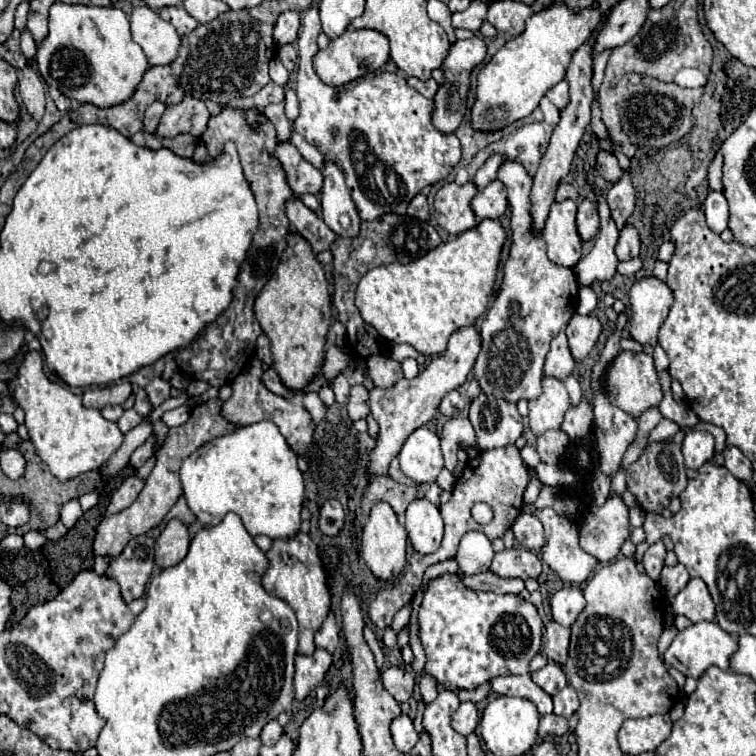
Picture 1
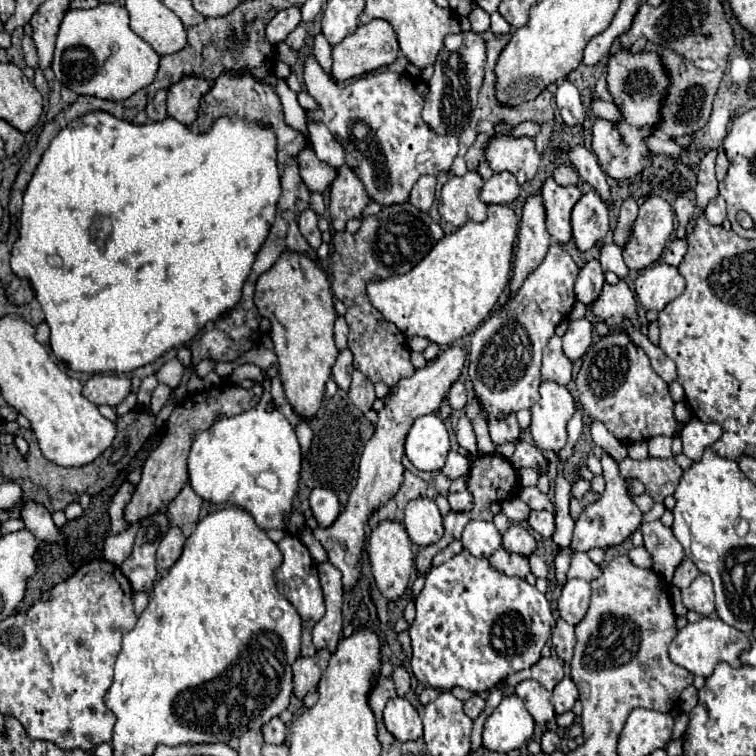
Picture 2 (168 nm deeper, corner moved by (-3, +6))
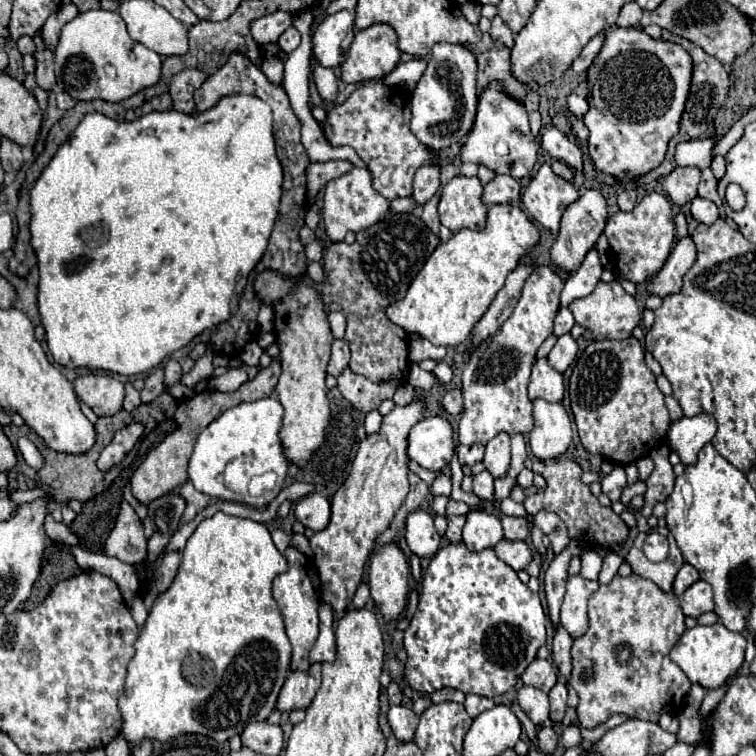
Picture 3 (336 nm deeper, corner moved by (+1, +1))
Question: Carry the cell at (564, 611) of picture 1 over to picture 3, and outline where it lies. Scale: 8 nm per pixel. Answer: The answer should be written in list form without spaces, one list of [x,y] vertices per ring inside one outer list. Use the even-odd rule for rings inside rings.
[[[582,575],[568,577],[568,581],[566,581],[566,595],[564,595],[564,601],[562,601],[560,621],[562,621],[562,627],[574,639],[584,635],[586,629],[588,629],[586,603],[596,589],[598,589],[598,581],[588,581]]]

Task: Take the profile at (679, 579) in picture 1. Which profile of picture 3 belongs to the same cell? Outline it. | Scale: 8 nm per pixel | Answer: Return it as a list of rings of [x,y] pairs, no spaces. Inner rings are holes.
[[[684,563],[684,565],[682,565],[682,569],[678,571],[676,579],[674,579],[674,593],[676,593],[676,595],[684,593],[684,591],[686,591],[692,583],[696,583],[698,579],[700,579],[698,571],[696,571],[690,563]]]

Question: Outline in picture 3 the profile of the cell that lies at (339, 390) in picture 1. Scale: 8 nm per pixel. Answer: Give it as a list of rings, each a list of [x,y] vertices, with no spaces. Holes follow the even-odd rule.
[[[334,339],[330,361],[328,361],[328,373],[338,377],[344,371],[344,367],[348,367],[348,361],[350,361],[350,349],[348,349],[346,341],[344,339]]]

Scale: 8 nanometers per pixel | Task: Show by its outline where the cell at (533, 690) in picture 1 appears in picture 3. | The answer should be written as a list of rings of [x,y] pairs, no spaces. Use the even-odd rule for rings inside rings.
[[[522,685],[518,689],[518,703],[520,709],[530,717],[530,721],[534,721],[534,725],[544,725],[548,723],[548,695],[536,687],[526,687]]]

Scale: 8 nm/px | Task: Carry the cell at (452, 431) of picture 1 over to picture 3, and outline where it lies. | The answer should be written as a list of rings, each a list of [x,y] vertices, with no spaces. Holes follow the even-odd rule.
[[[438,473],[436,481],[432,483],[432,493],[434,495],[450,495],[450,477],[444,473]]]

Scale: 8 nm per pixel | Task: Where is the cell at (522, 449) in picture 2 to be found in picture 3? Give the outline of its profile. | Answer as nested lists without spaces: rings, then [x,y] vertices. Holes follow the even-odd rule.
[[[528,459],[526,467],[534,473],[540,473],[546,479],[548,489],[552,489],[552,491],[540,493],[540,499],[528,499],[528,505],[524,501],[524,507],[530,515],[536,515],[540,509],[554,511],[566,523],[568,535],[572,539],[582,539],[594,547],[602,545],[602,547],[616,551],[616,553],[622,549],[622,545],[626,543],[626,537],[628,537],[628,525],[610,507],[602,507],[598,503],[598,499],[590,493],[590,487],[580,481],[582,467],[576,461],[570,461],[570,459],[556,459],[556,461]]]

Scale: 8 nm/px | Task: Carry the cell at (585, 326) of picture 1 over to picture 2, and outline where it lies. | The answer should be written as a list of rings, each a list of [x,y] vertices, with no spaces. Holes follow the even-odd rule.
[[[572,318],[568,320],[568,330],[562,336],[564,342],[564,354],[570,360],[578,360],[586,354],[586,350],[592,344],[592,332],[594,326],[588,318]]]

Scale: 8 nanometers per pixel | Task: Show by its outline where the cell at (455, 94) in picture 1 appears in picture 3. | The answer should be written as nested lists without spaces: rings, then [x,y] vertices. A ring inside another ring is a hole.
[[[436,43],[434,45],[434,49],[432,49],[432,55],[428,57],[428,67],[426,67],[426,71],[424,71],[424,75],[420,77],[420,81],[418,81],[418,85],[416,85],[416,89],[412,91],[412,99],[410,99],[410,105],[412,105],[412,121],[410,121],[410,131],[416,135],[416,139],[420,141],[420,143],[424,143],[428,149],[434,149],[434,151],[440,151],[440,149],[444,149],[444,147],[450,147],[452,143],[460,143],[460,139],[470,131],[470,127],[472,127],[472,121],[474,121],[474,117],[464,117],[466,115],[466,111],[468,111],[468,107],[472,105],[472,111],[474,111],[474,105],[476,105],[476,57],[464,47],[464,45],[452,45],[452,43]]]

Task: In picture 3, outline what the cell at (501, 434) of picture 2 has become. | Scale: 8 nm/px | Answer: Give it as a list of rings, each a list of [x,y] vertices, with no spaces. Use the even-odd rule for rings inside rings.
[[[498,433],[492,441],[486,443],[484,467],[492,473],[494,479],[502,477],[510,465],[510,437],[508,433]]]

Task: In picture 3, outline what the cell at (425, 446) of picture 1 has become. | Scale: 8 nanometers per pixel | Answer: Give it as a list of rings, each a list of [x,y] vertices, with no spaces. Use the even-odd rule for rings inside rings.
[[[426,417],[410,431],[408,457],[430,471],[440,473],[450,463],[454,449],[454,429],[446,417]]]

